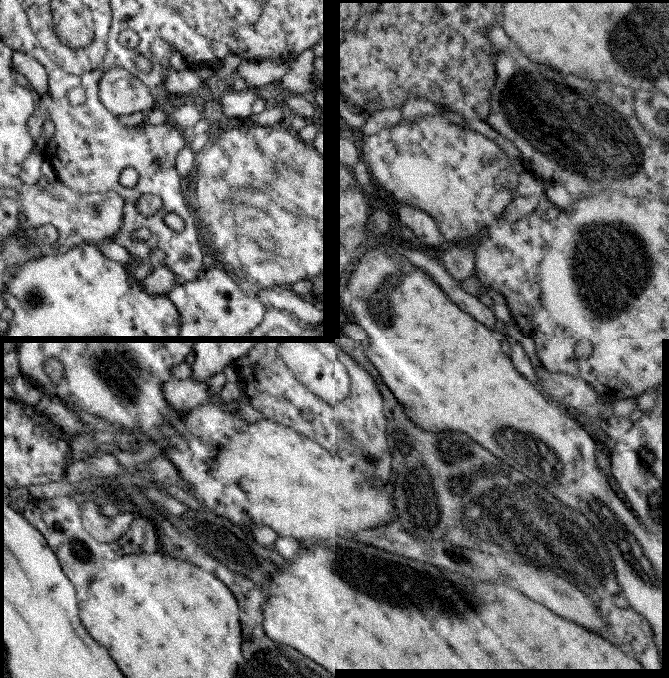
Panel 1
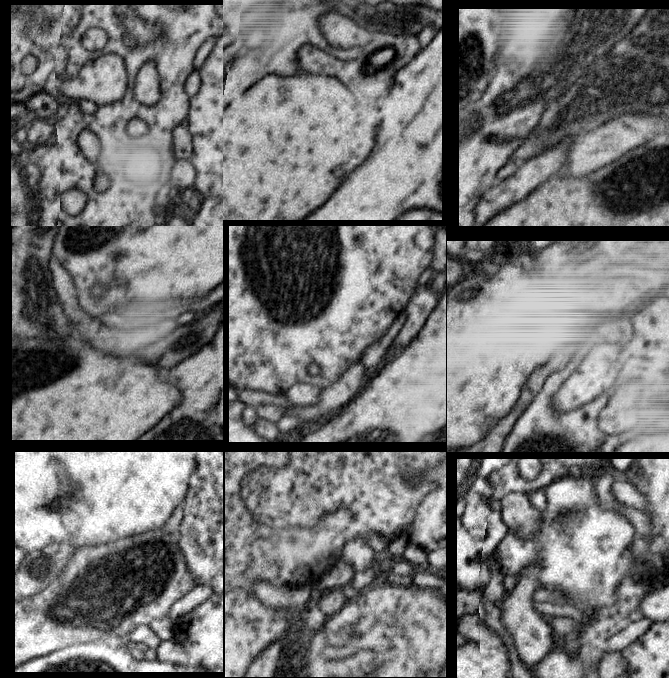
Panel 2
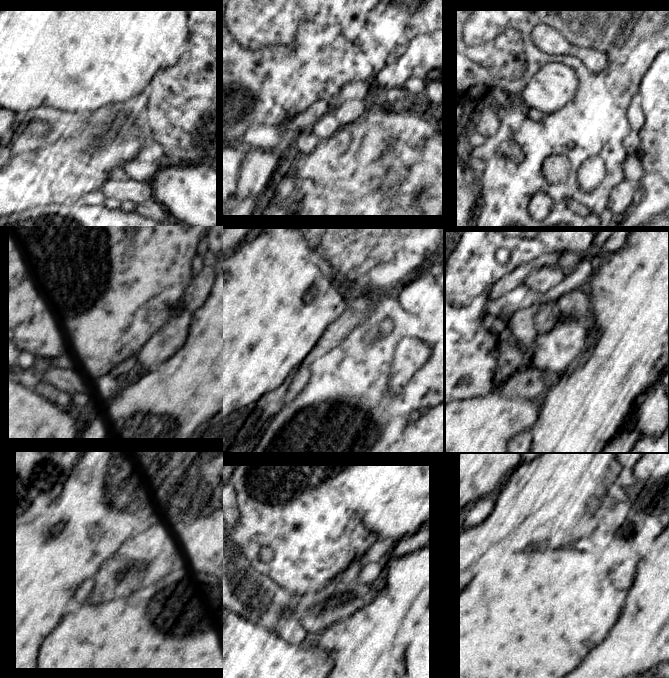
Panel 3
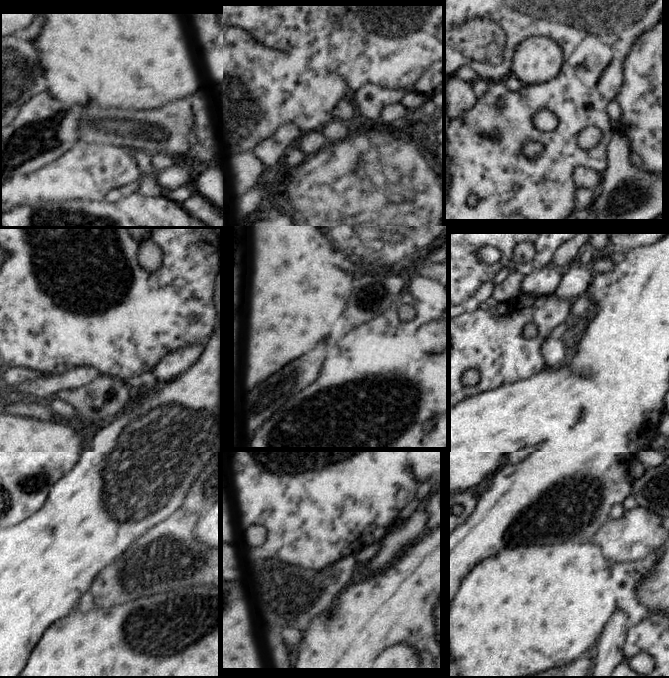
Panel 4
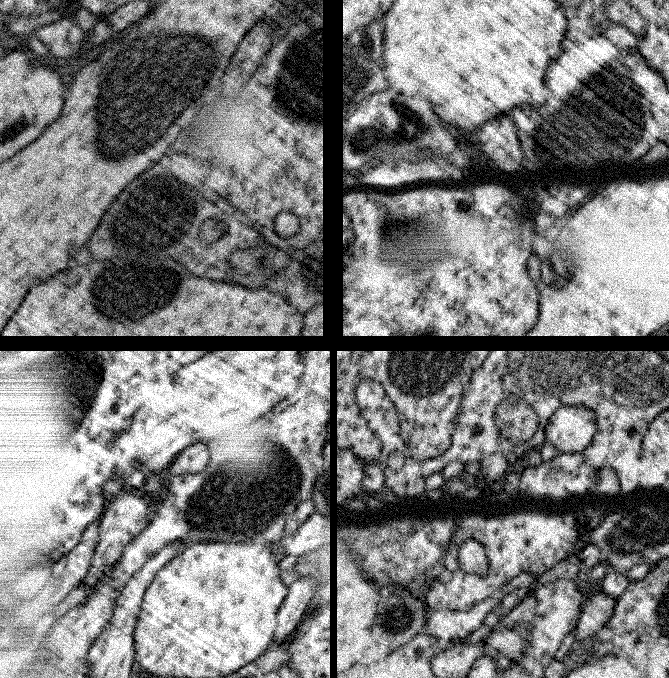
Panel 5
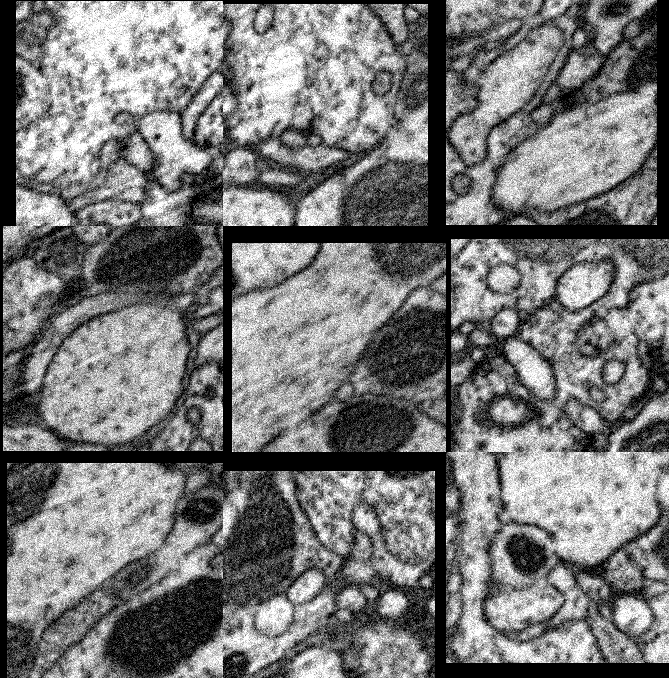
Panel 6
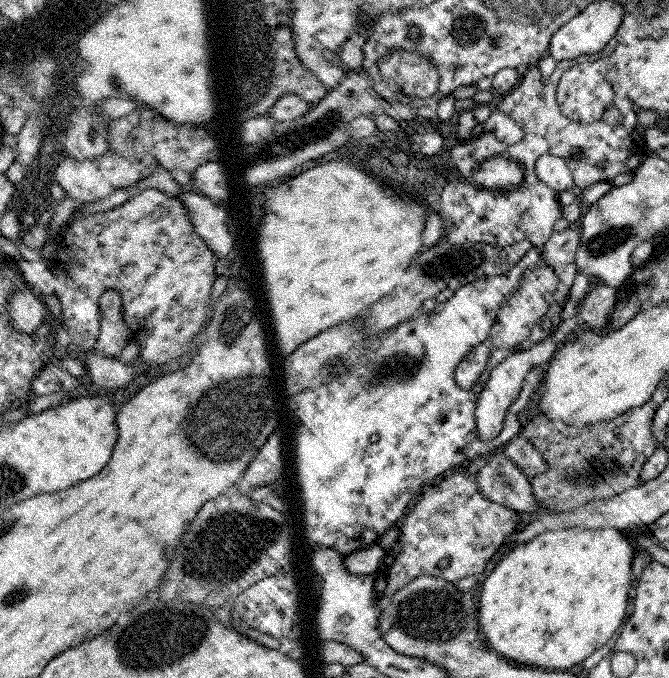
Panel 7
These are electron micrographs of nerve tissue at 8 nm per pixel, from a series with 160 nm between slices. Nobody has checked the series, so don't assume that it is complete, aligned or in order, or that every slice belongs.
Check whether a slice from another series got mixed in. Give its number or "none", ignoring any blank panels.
none

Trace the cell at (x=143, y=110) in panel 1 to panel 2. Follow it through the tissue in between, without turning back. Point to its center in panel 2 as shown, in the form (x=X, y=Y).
(x=102, y=80)

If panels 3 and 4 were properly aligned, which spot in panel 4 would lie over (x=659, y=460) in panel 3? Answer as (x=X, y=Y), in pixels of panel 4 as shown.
(x=646, y=454)

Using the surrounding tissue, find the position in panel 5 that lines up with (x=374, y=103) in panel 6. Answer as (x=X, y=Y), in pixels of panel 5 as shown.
(x=511, y=302)

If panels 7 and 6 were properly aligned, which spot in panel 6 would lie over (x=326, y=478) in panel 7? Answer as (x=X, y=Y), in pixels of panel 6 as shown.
(x=145, y=24)

